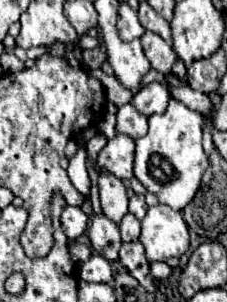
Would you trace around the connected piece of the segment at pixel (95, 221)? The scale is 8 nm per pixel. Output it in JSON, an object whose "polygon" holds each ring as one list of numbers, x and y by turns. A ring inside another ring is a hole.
{"polygon":[[98,213,92,215,90,219,90,229,88,229,88,237,92,247,106,257,108,261,116,261,118,259,118,251,122,247,122,239,120,239,120,229,114,221,110,221,106,215]]}

